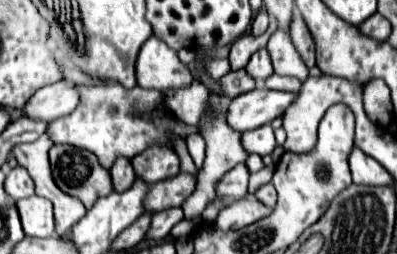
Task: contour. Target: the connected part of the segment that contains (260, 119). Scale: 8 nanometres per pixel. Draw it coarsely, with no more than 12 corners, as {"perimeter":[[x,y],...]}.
{"perimeter":[[255,88],[231,100],[227,122],[241,132],[283,116],[297,94]]}

